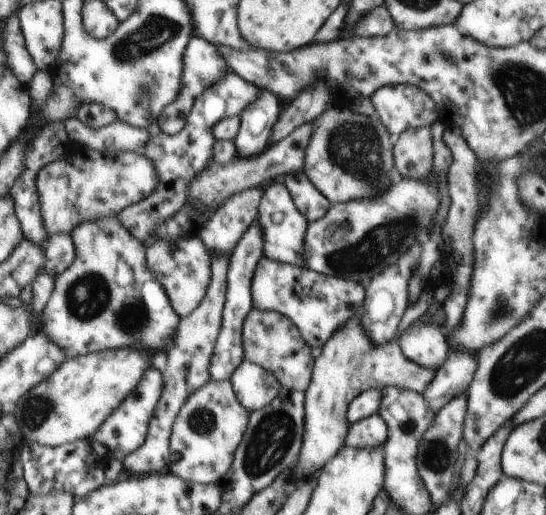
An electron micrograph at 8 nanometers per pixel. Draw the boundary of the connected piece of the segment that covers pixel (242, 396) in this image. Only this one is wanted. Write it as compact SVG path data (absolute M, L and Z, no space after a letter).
M247 359L237 366L230 381L237 399L250 412L269 405L281 389L281 383L273 373L267 373L261 365Z

